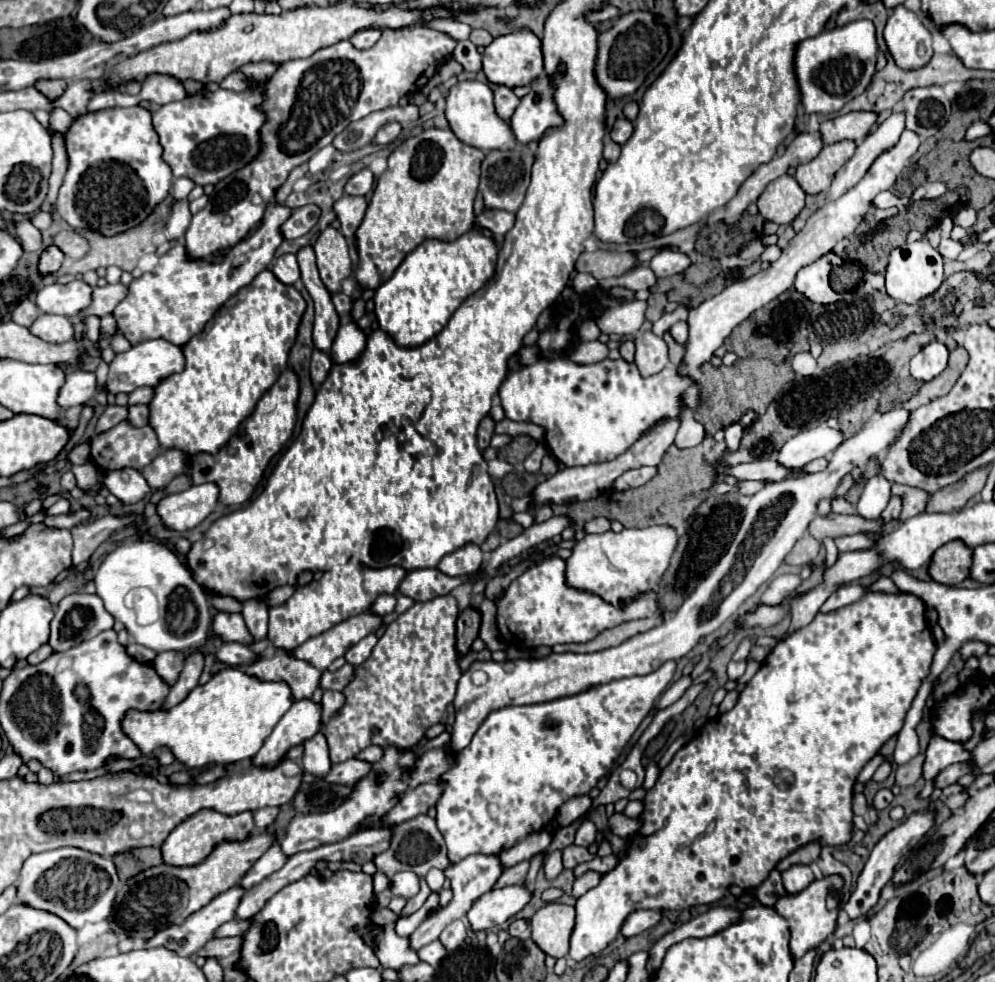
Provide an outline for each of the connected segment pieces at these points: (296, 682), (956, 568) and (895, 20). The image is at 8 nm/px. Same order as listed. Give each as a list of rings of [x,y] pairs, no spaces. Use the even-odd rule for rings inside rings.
[[[275,648],[275,656],[271,658],[257,654],[257,658],[243,670],[255,676],[265,676],[265,680],[289,680],[295,700],[311,696],[323,676],[323,670],[315,668],[307,660],[295,658],[285,648]]]
[[[959,540],[949,542],[941,546],[929,564],[929,576],[931,580],[945,584],[945,586],[957,586],[969,576],[971,566],[971,548],[965,548]]]
[[[897,6],[889,16],[883,38],[899,68],[917,70],[933,58],[931,30],[915,12],[903,6]]]

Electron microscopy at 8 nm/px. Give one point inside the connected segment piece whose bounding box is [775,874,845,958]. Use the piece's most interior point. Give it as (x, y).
(811, 914)

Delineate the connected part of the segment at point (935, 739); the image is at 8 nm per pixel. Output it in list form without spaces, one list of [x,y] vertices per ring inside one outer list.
[[[933,734],[931,742],[925,750],[925,762],[923,762],[923,778],[931,780],[935,778],[943,768],[951,766],[951,764],[967,764],[971,774],[979,774],[979,768],[973,760],[973,754],[969,750],[965,750],[963,742],[951,742],[945,740],[943,736]]]

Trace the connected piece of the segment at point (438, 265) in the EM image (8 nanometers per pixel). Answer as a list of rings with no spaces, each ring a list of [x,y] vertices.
[[[471,228],[469,232],[465,232],[463,236],[459,236],[453,242],[443,242],[443,240],[435,240],[435,238],[425,240],[401,262],[401,266],[395,270],[395,274],[375,290],[375,298],[373,298],[375,316],[377,316],[381,330],[385,330],[389,336],[393,336],[393,340],[397,344],[401,344],[403,348],[413,348],[413,346],[425,344],[427,340],[431,340],[445,328],[451,314],[461,306],[461,302],[467,296],[471,296],[473,292],[477,292],[493,276],[495,262],[497,262],[497,244],[493,238],[485,236],[479,228]]]

